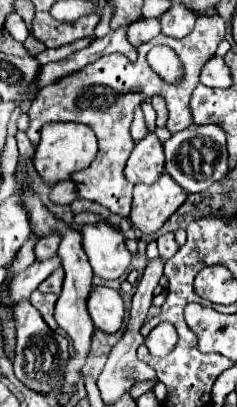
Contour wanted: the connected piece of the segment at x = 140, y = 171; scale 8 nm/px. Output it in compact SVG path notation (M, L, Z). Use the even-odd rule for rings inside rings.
M147 133L141 141L135 143L127 167L125 177L131 183L153 183L163 173L165 157L161 153L161 141L155 133Z

